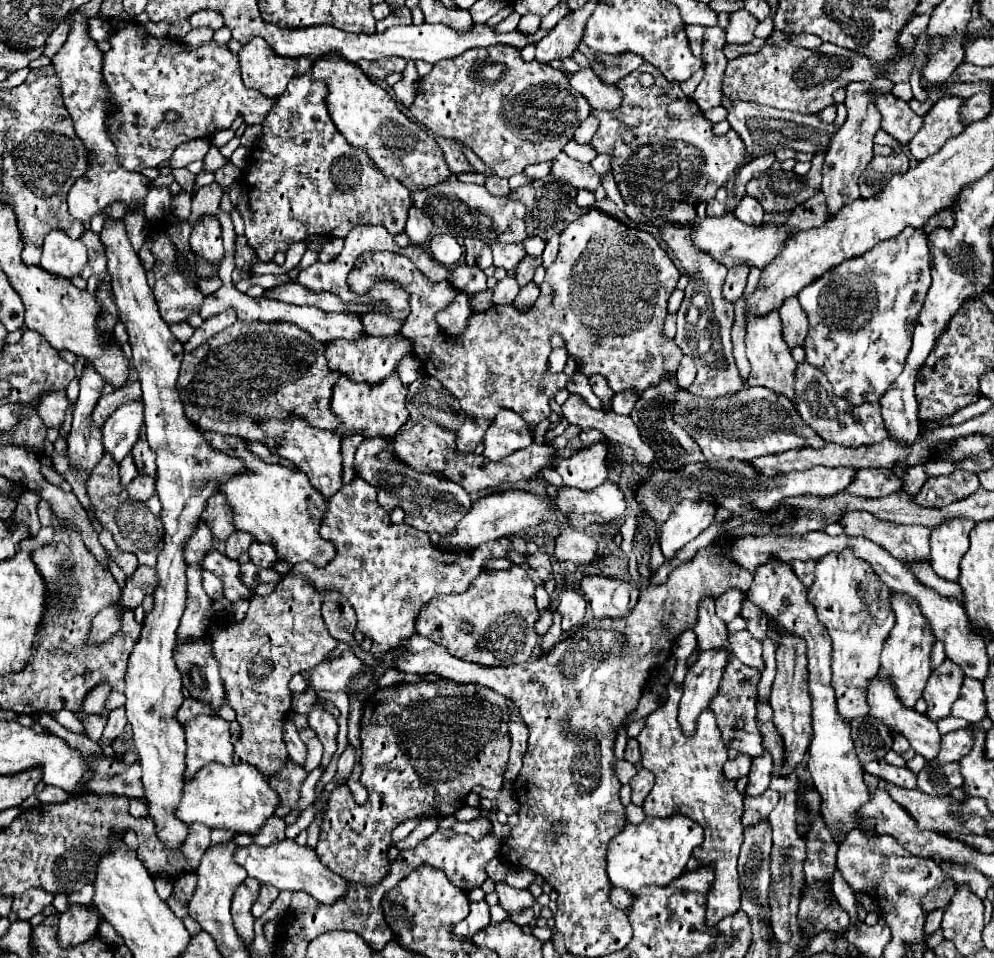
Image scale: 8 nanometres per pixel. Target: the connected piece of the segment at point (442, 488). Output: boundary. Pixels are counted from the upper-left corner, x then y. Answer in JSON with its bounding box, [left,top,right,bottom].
[355,438,471,534]

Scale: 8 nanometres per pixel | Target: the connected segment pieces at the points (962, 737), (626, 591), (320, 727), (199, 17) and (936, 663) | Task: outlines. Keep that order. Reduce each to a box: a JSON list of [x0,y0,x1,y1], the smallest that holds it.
[[939,730,973,762],[581,576,639,618],[307,708,339,770],[189,10,223,30],[931,641,946,671]]

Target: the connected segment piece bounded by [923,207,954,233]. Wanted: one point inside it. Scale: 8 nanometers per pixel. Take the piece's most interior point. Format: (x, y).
(944, 218)

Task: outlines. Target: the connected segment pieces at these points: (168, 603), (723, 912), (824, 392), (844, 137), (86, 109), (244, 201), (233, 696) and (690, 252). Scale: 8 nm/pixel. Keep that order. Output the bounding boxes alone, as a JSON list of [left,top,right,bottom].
[[101,220,241,850],[637,684,744,928],[795,362,889,446],[823,76,893,214],[51,12,151,222],[235,72,411,262],[209,574,339,776],[661,226,747,398]]

